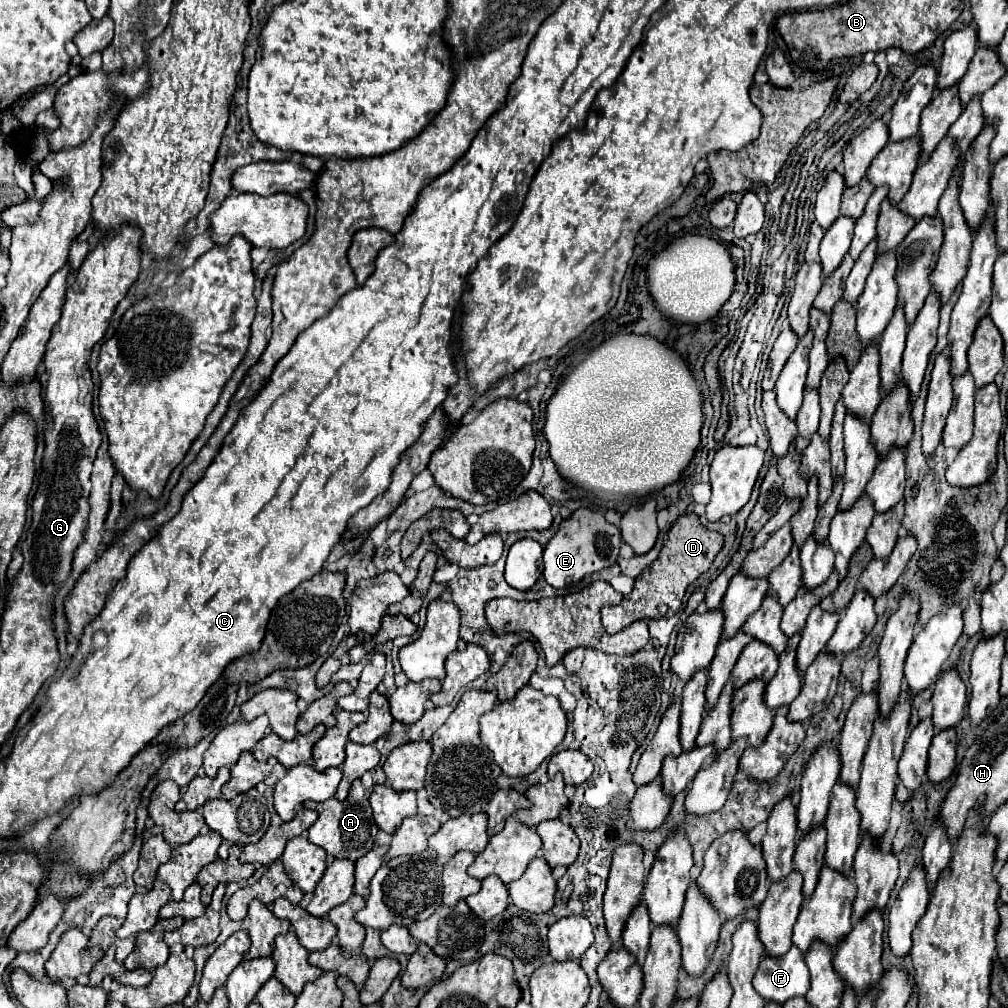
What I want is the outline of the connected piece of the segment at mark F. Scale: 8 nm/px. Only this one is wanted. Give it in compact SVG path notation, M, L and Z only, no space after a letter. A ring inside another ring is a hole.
M793 946L783 958L763 958L753 986L763 1000L779 1006L795 996L805 996L809 992L809 970L803 954Z

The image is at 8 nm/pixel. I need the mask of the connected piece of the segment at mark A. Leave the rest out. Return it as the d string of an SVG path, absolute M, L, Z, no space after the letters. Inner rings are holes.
M355 780L349 790L349 796L343 802L339 802L337 798L329 798L325 802L307 800L303 806L319 812L317 822L309 828L309 840L315 846L321 846L333 858L349 858L353 862L359 860L363 854L367 854L375 846L375 836L379 830L373 820L369 796L371 796L371 792L361 784L361 780Z

